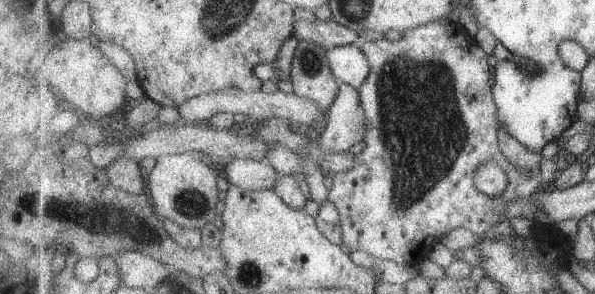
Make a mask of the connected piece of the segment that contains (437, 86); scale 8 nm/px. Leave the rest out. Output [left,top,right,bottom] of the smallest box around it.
[327,21,544,266]

